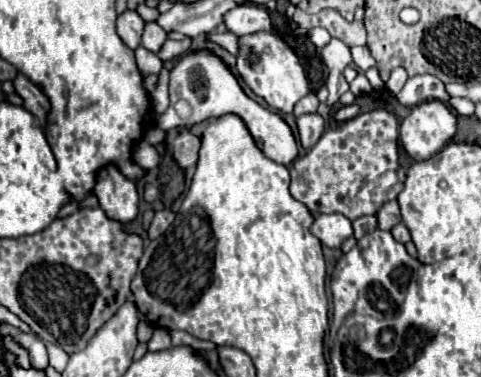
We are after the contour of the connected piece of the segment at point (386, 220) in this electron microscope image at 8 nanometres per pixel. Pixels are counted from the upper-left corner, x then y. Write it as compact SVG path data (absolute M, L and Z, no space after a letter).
M388 201L380 211L378 211L378 227L384 231L390 231L394 225L398 225L402 221L400 217L400 209L398 209L398 201Z

